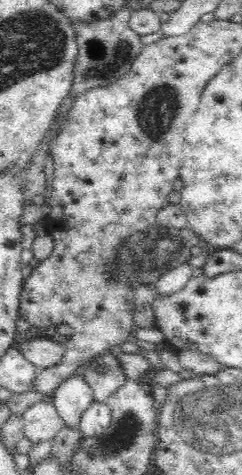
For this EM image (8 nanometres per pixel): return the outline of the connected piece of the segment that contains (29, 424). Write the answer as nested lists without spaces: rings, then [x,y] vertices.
[[[46,399],[30,406],[21,416],[24,435],[34,444],[52,440],[65,425],[53,402]]]

